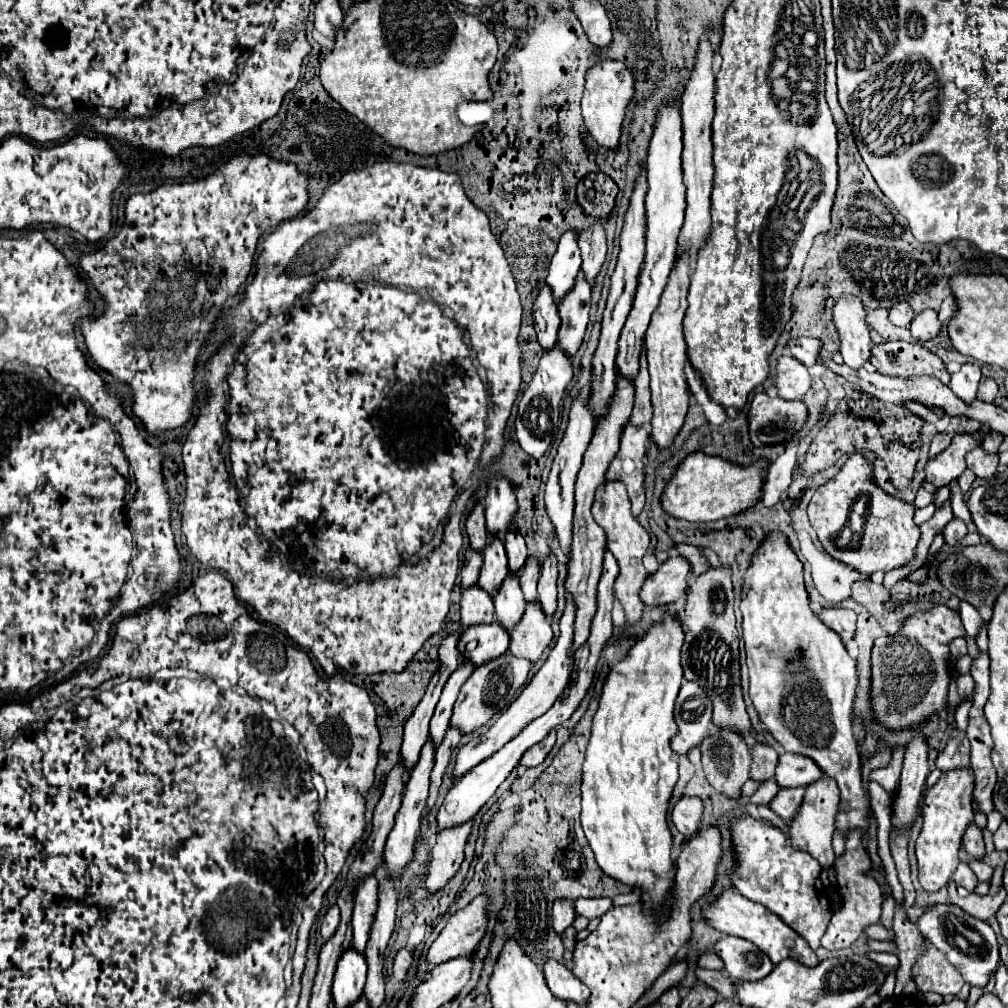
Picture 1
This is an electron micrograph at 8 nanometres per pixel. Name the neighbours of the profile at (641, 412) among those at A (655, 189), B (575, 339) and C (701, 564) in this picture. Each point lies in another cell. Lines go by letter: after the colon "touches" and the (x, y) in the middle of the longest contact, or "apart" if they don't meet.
A: touches (639, 369)
B: apart
C: apart

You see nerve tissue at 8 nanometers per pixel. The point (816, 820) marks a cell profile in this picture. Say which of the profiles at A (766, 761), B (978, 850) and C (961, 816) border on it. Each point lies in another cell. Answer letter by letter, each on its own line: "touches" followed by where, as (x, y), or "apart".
A: apart
B: apart
C: apart

